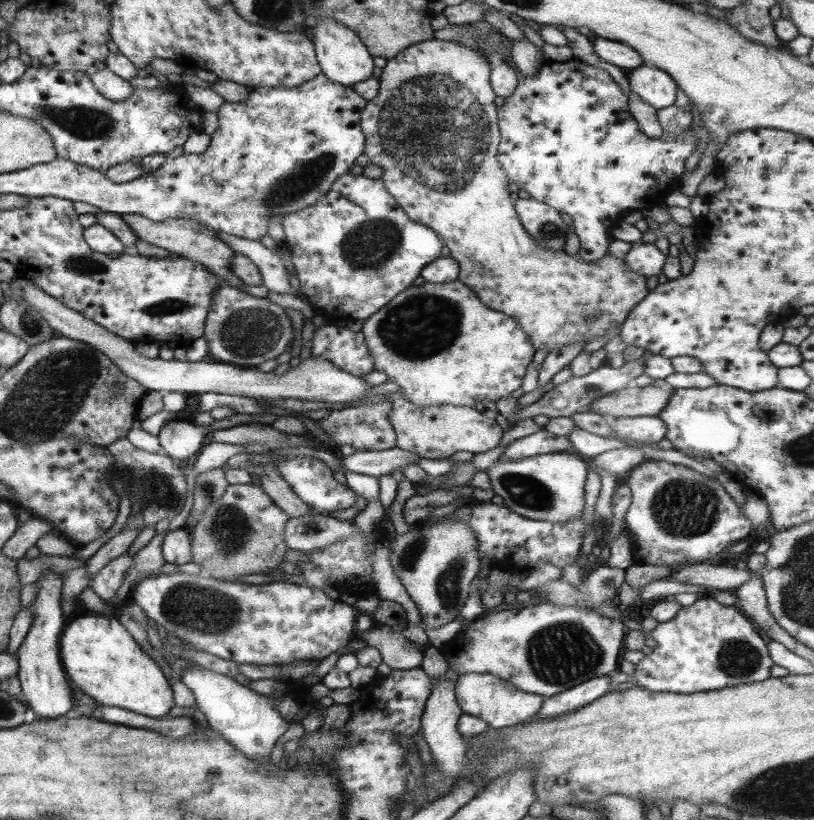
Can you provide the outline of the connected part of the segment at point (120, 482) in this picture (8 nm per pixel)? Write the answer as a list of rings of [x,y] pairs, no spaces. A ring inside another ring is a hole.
[[[121,438],[103,447],[105,453],[111,455],[112,465],[106,470],[104,479],[118,498],[127,494],[130,513],[138,514],[142,526],[151,526],[164,518],[171,518],[185,504],[187,482],[182,465],[164,454],[151,454],[145,450],[134,448],[126,438]]]

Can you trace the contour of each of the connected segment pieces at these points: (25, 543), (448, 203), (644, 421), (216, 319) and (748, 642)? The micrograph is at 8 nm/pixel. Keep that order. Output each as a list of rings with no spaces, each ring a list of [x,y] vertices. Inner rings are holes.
[[[30,516],[26,522],[19,524],[15,533],[5,541],[1,553],[16,561],[27,551],[30,551],[35,542],[53,532],[54,528],[42,518]]]
[[[425,39],[423,42],[413,43],[398,52],[393,58],[388,58],[382,67],[381,75],[378,78],[377,94],[367,101],[365,108],[361,110],[359,126],[364,136],[363,156],[378,166],[382,170],[380,174],[385,190],[389,196],[397,203],[408,217],[416,223],[430,228],[442,240],[442,244],[449,249],[449,256],[454,258],[458,264],[457,281],[468,286],[483,303],[483,306],[491,308],[517,322],[517,328],[521,329],[523,334],[527,334],[535,354],[543,352],[548,354],[552,349],[564,347],[569,344],[591,342],[601,337],[607,329],[619,328],[625,318],[629,316],[629,311],[633,310],[637,303],[648,293],[645,286],[645,277],[631,272],[624,263],[623,258],[615,258],[606,254],[603,258],[595,262],[585,262],[576,254],[575,256],[567,254],[563,248],[561,250],[545,250],[537,246],[517,218],[513,200],[509,199],[509,190],[507,184],[510,180],[505,171],[500,167],[497,158],[497,145],[500,141],[500,132],[498,131],[497,110],[499,107],[498,99],[492,91],[489,75],[491,67],[488,61],[478,50],[473,50],[468,46],[453,44],[451,40]]]
[[[633,417],[615,419],[615,427],[612,434],[619,438],[627,438],[627,441],[641,443],[641,445],[658,443],[663,439],[666,428],[664,422],[655,417]]]
[[[219,279],[212,292],[210,304],[211,308],[207,312],[201,338],[206,343],[207,356],[211,361],[229,363],[244,369],[253,369],[261,362],[275,359],[283,352],[290,350],[293,342],[293,330],[290,319],[286,316],[283,309],[277,304],[271,303],[265,297],[251,296]]]
[[[700,597],[694,604],[681,607],[667,622],[657,623],[648,635],[656,645],[650,654],[635,664],[633,682],[654,693],[707,692],[737,686],[769,678],[772,659],[766,649],[766,638],[755,628],[755,624],[739,611],[736,605],[722,606],[709,597]]]

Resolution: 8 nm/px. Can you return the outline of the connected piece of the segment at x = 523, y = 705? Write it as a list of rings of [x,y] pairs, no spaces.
[[[467,673],[458,675],[454,683],[455,700],[463,713],[480,718],[489,730],[521,724],[536,716],[543,696],[517,690],[510,682],[489,674]]]

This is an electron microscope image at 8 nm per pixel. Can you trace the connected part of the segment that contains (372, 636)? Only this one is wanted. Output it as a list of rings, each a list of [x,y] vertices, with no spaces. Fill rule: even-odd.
[[[373,625],[366,631],[354,631],[355,640],[363,646],[375,647],[380,653],[381,662],[390,670],[407,670],[419,667],[422,652],[417,651],[400,631],[392,632],[386,625]]]

